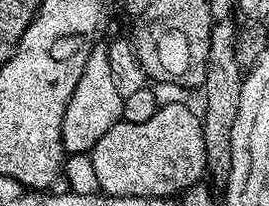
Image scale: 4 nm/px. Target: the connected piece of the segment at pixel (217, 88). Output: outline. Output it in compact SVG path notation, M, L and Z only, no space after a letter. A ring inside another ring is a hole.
M221 19L216 21L211 32L211 44L207 50L207 70L204 73L203 110L201 109L204 150L206 152L206 171L210 183L223 188L230 180L231 174L231 129L239 112L239 101L244 82L243 68L235 60L237 26ZM217 185L217 186L216 186Z

